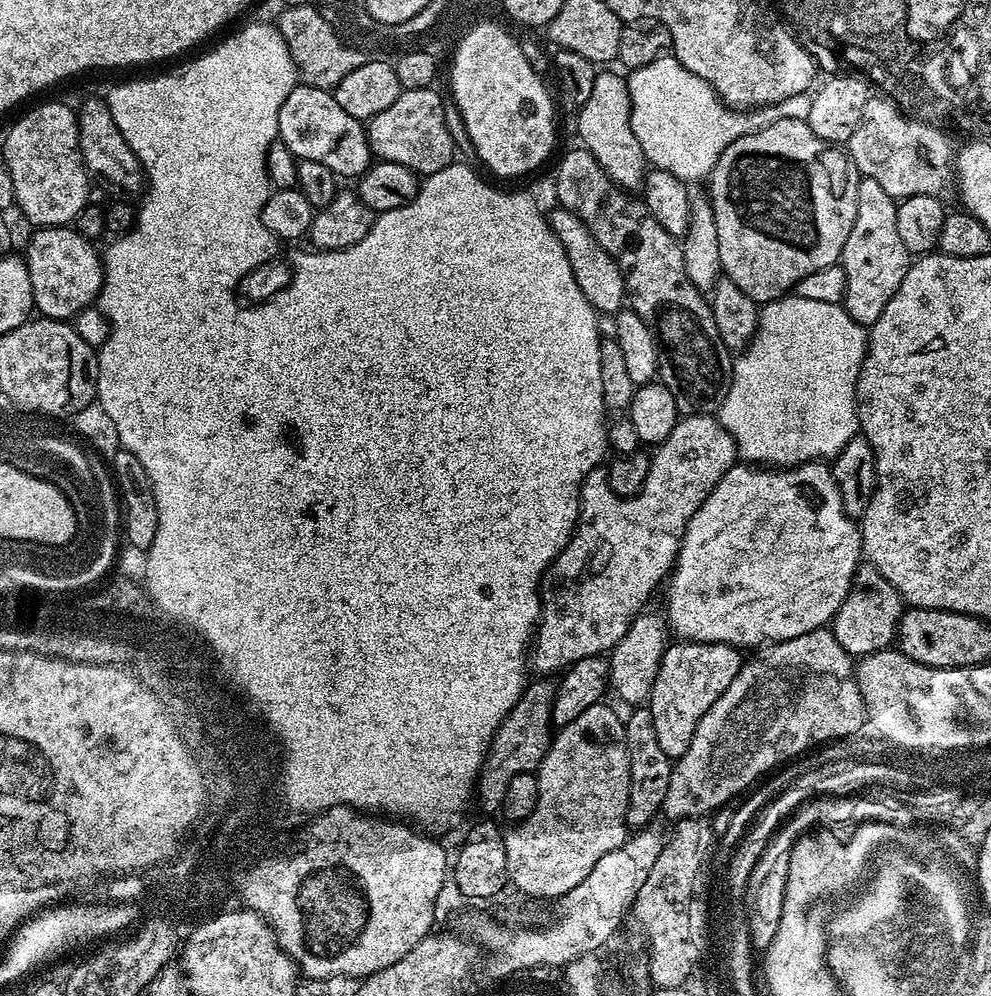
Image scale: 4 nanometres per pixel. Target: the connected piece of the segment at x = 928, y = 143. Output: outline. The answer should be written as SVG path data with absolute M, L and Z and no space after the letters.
M870 96L865 109L848 140L849 159L863 177L872 177L886 194L895 200L910 196L945 197L948 184L948 146L946 140L930 130L929 124L914 121L904 124L907 115L893 102L882 96Z

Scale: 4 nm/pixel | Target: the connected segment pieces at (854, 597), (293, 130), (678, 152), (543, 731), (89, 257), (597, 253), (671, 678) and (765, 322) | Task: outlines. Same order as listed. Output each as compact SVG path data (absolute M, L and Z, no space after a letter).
M861 563L857 568L850 590L836 611L836 616L830 622L833 638L853 658L863 658L875 652L885 651L895 641L896 627L900 625L900 616L906 611L906 605L901 600L898 590L878 574L872 564Z
M306 83L293 88L286 102L282 102L278 130L279 140L294 153L297 161L322 162L322 166L330 166L337 177L359 178L374 163L365 125L346 114L346 110L338 106L335 95L327 88L311 88Z
M662 54L650 64L631 71L627 77L629 94L631 94L631 126L647 161L659 171L674 174L679 180L693 182L702 177L709 177L718 158L726 150L726 146L734 143L737 138L758 129L765 128L778 120L807 121L810 114L809 93L792 95L782 103L770 104L764 108L735 110L727 107L711 86L702 78L698 78L672 54Z
M536 678L525 687L516 705L506 714L506 718L492 735L492 743L488 745L488 759L480 769L478 781L478 800L484 808L499 809L502 798L506 794L506 786L514 774L536 772L552 745L554 725L552 723L552 707L556 697L557 681L552 678Z
M68 226L59 228L37 227L36 232L28 240L28 269L30 270L30 286L34 293L34 308L41 317L49 320L71 321L88 303L95 301L100 294L104 281L104 266L99 251L95 252L93 241L87 240L79 232Z
M557 206L550 213L550 223L553 234L560 239L562 250L566 250L566 258L570 258L570 270L574 270L574 282L578 282L578 290L586 294L597 313L615 314L621 311L626 304L622 270L616 265L614 258L610 258L610 254L606 254L606 250L598 246L594 234L590 234L582 218L578 218L570 210Z
M672 642L664 649L664 657L658 666L652 695L648 697L646 706L654 714L654 734L658 734L658 743L672 761L679 760L686 750L690 750L698 722L702 722L706 710L722 698L726 686L734 682L742 667L740 652L739 647L730 644L695 642Z
M795 294L771 300L769 304L760 308L760 317L756 333L747 348L735 357L732 366L732 381L728 387L726 398L722 402L718 413L720 425L732 436L732 443L741 461L752 466L775 466L783 470L798 464L819 461L821 458L834 458L858 434L858 421L856 418L856 387L858 374L862 370L864 355L868 353L868 334L865 325L854 322L845 310L843 303L813 302L811 298L802 298Z

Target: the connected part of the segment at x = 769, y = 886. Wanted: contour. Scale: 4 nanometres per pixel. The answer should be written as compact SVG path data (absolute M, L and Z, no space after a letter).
M853 794L851 796L817 797L815 800L804 800L792 815L781 823L780 828L778 828L775 835L772 836L766 850L762 852L761 858L758 858L758 862L755 863L754 870L752 870L748 876L747 886L742 894L742 900L747 910L749 939L753 951L760 954L766 952L770 946L770 942L774 940L774 936L778 932L778 924L781 921L782 906L785 900L786 878L789 877L790 854L792 853L796 841L802 835L805 835L806 833L804 832L812 827L817 820L822 820L826 823L823 825L826 826L838 826L842 824L840 821L840 814L856 814L856 812L870 812L868 802L860 802L860 794Z

